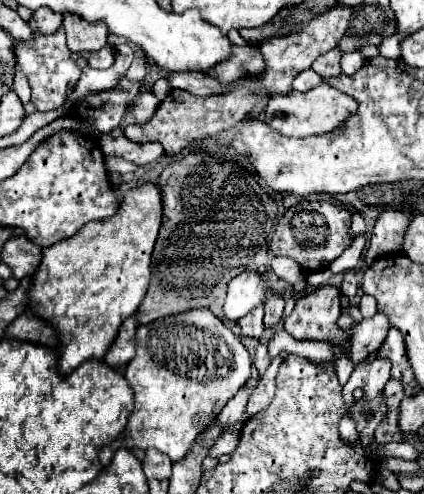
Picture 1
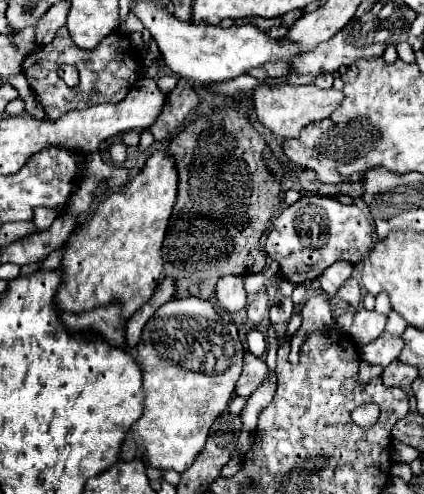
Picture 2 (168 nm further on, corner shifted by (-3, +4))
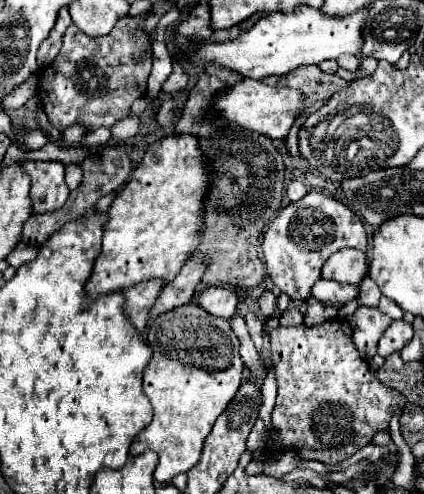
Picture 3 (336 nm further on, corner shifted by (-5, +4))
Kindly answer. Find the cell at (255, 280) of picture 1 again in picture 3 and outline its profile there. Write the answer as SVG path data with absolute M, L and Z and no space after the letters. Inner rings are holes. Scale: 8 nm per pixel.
M207 287L207 289L203 289L203 293L199 293L195 297L195 303L199 307L207 309L207 313L211 313L215 317L229 319L235 313L237 297L225 287Z

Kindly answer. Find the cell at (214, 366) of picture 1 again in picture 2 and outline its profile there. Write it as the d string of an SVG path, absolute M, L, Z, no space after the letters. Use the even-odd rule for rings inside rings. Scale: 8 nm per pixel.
M187 297L159 307L143 327L137 363L143 373L143 415L133 423L121 459L141 455L153 467L183 473L205 445L209 427L227 409L243 369L243 343L237 327L223 321L209 301Z

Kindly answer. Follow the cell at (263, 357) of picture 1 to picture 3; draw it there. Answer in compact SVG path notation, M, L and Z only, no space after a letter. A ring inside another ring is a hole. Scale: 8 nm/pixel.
M253 311L245 313L245 321L247 321L247 327L249 327L249 335L255 343L255 349L263 351L263 321L257 319L257 315Z

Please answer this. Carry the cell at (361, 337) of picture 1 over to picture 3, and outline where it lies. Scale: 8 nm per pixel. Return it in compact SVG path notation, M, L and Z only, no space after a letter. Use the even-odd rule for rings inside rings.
M361 305L349 319L353 329L353 343L357 351L371 359L377 353L377 341L383 335L383 331L391 325L391 317L381 313L377 307L365 307Z

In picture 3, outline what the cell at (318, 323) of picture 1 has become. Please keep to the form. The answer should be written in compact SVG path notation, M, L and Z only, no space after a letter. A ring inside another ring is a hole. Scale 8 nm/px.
M343 249L331 255L323 265L323 279L358 285L367 275L367 255L355 249Z

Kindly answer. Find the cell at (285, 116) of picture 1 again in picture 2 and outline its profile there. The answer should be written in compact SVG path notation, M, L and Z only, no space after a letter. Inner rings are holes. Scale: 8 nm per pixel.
M261 85L253 93L255 113L257 113L257 119L261 121L261 125L265 125L269 131L273 131L275 135L281 135L285 139L297 137L301 133L301 129L307 127L309 123L317 123L317 121L329 117L341 105L341 99L343 99L343 91L319 89L315 85L275 85L275 87Z

